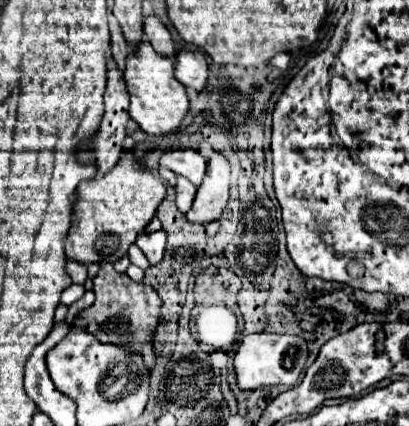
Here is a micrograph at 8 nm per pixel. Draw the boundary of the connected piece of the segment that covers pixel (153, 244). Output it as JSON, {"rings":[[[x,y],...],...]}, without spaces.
{"rings":[[[163,230],[153,232],[153,234],[141,234],[135,244],[143,250],[143,254],[147,256],[147,260],[151,264],[159,264],[161,258],[163,258],[163,252],[165,252],[167,234]]]}

